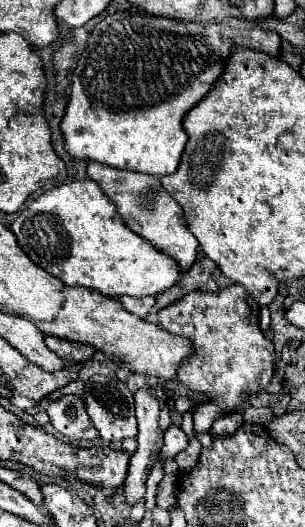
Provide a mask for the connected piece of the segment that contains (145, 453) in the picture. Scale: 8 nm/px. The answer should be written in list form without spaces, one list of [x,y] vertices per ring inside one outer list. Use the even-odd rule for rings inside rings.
[[[143,387],[135,393],[135,415],[137,415],[137,427],[139,427],[139,433],[137,433],[137,451],[131,455],[131,461],[129,461],[129,473],[127,473],[127,479],[125,479],[125,485],[123,485],[123,493],[125,493],[125,501],[123,505],[125,507],[133,507],[137,505],[137,501],[141,501],[145,497],[145,481],[147,481],[147,475],[161,451],[161,443],[163,443],[163,433],[165,429],[171,425],[169,421],[169,399],[165,397],[163,389],[155,387]]]

